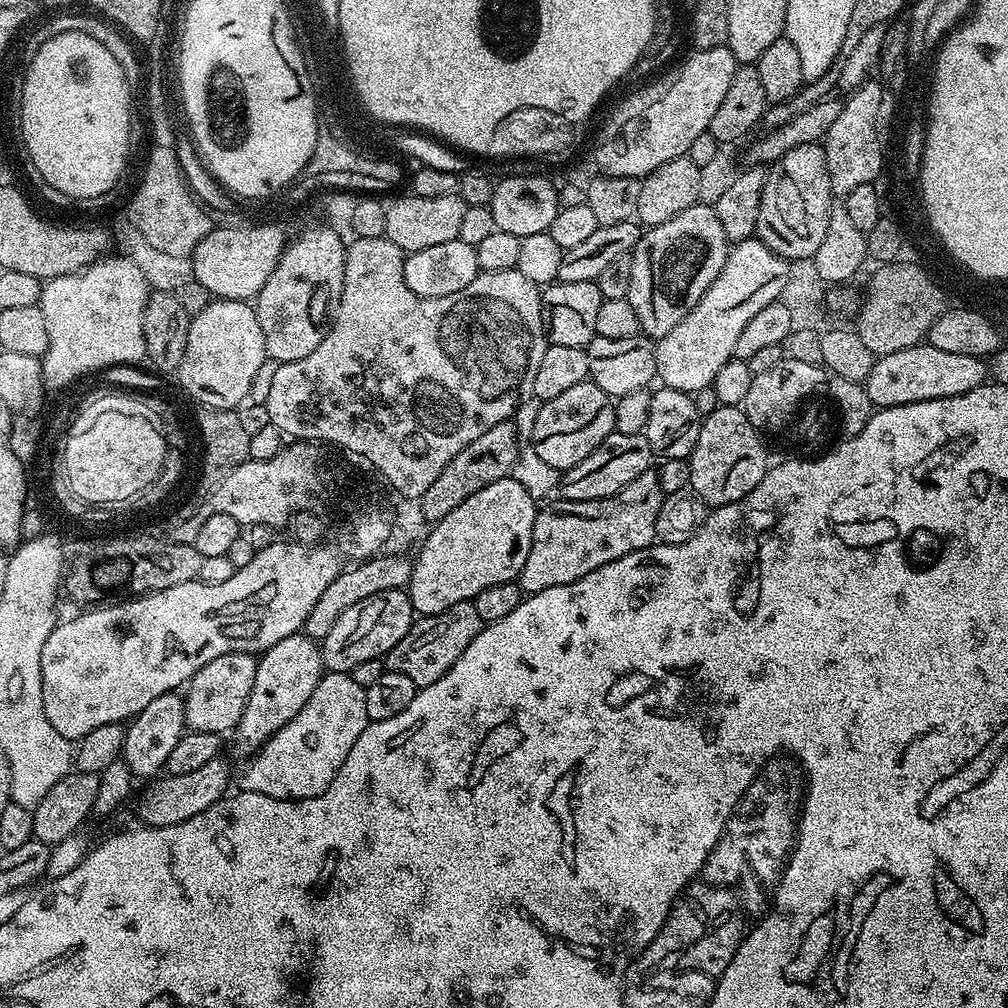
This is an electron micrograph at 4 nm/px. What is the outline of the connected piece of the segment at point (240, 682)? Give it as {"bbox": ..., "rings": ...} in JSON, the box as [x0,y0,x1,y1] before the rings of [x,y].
{"bbox":[184,652,257,733],"rings":[[[231,652],[206,662],[186,685],[184,723],[194,732],[231,733],[246,710],[246,702],[254,690],[257,657],[251,652]]]}

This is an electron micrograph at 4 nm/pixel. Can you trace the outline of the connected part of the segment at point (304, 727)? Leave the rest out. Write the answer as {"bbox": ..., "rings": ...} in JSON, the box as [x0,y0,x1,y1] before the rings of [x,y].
{"bbox":[239,671,368,800],"rings":[[[325,671],[318,686],[314,686],[314,694],[310,694],[310,702],[282,730],[269,736],[264,747],[249,759],[253,760],[239,787],[279,800],[314,798],[334,782],[334,774],[338,774],[342,762],[346,762],[346,754],[350,754],[354,742],[358,742],[358,734],[366,730],[368,723],[364,688],[349,673]]]}

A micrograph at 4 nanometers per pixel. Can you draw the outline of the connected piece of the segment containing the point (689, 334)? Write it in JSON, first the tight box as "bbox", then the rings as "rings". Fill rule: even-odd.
{"bbox":[655,239,790,394],"rings":[[[758,239],[744,240],[740,244],[731,245],[726,262],[714,278],[712,285],[698,298],[694,310],[670,330],[660,340],[655,341],[656,346],[656,375],[659,383],[666,388],[682,390],[689,394],[695,394],[703,388],[711,388],[715,382],[715,375],[728,360],[734,357],[734,342],[738,342],[738,334],[742,334],[746,322],[754,318],[754,314],[759,314],[770,302],[781,299],[784,295],[784,287],[788,281],[790,271],[789,261],[782,259],[778,254],[774,254],[766,245]]]}

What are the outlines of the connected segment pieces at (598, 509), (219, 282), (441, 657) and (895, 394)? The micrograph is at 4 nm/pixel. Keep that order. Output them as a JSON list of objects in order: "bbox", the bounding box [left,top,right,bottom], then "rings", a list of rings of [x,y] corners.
[{"bbox":[518,470,665,594],"rings":[[[649,470],[638,474],[634,482],[630,482],[610,498],[556,498],[548,502],[553,504],[545,503],[534,518],[530,554],[518,577],[521,593],[531,594],[550,590],[550,586],[569,584],[598,570],[598,566],[606,566],[606,562],[634,554],[634,550],[649,548],[656,540],[658,510],[662,510],[665,495],[659,475]]]},{"bbox":[190,224,285,302],"rings":[[[252,224],[249,228],[216,226],[193,250],[190,276],[206,286],[209,297],[248,302],[266,286],[266,278],[270,278],[274,266],[278,266],[285,247],[284,232],[276,224]]]},{"bbox":[384,601,485,689],"rings":[[[473,601],[458,602],[458,606],[450,606],[450,610],[442,610],[438,614],[420,616],[413,619],[410,630],[398,646],[390,649],[384,657],[384,666],[387,671],[401,672],[410,678],[410,682],[416,684],[417,689],[430,686],[438,682],[462,658],[462,650],[478,638],[478,634],[484,629],[485,622],[478,618],[478,610]]]},{"bbox":[862,342,989,409],"rings":[[[921,342],[906,350],[898,350],[898,354],[879,357],[862,383],[866,394],[870,394],[872,405],[882,409],[961,396],[985,383],[989,372],[989,365],[981,357],[950,354],[947,350],[938,350],[938,346]]]}]

